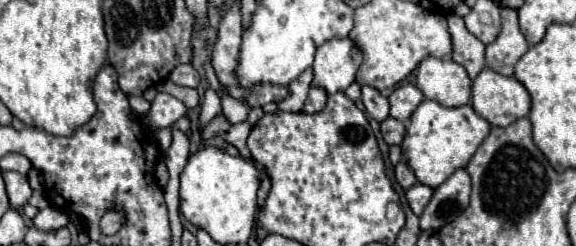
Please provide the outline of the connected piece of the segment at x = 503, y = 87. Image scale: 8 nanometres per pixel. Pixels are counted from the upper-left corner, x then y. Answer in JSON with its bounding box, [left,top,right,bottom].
[471,67,531,127]

